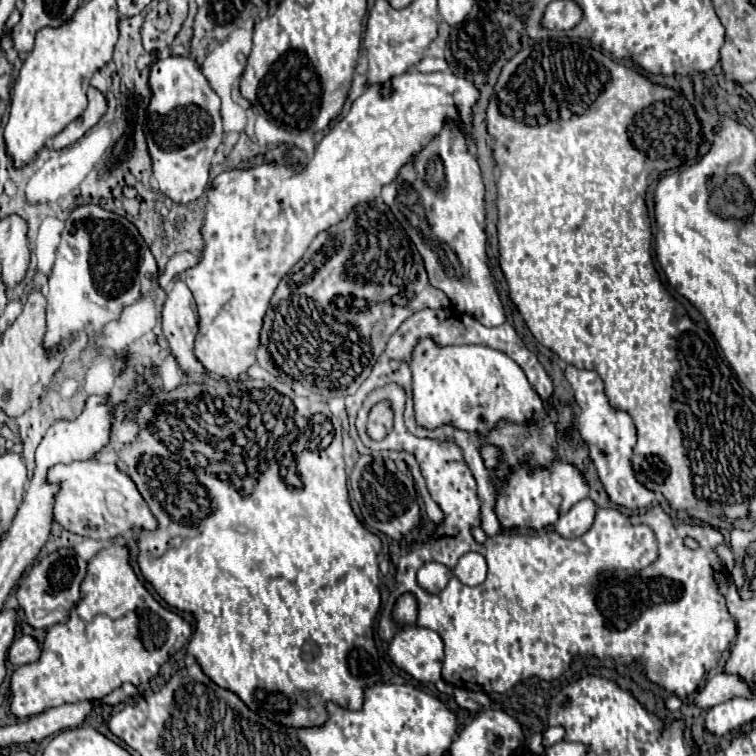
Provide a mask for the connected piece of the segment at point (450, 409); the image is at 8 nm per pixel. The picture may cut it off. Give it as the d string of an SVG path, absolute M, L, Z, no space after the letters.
M422 337L414 345L410 369L412 369L412 391L414 391L416 421L422 427L434 429L442 423L452 423L452 425L456 425L464 431L486 433L500 419L524 423L528 419L544 417L542 399L530 387L520 365L514 363L506 353L496 351L492 347L486 347L486 345L446 345L446 347L442 347L432 337Z

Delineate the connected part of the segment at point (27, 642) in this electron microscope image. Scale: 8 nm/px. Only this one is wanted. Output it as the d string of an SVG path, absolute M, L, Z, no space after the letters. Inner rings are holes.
M24 635L24 637L14 639L14 643L10 645L8 661L10 661L14 667L20 667L20 665L24 665L24 663L36 661L36 659L38 659L38 653L40 653L38 643L36 643L32 637Z

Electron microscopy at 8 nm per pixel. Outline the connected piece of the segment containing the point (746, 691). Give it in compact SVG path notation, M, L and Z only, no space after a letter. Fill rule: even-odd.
M718 673L698 691L694 697L694 705L700 709L710 709L722 701L732 697L754 697L750 685L742 685L742 679L726 673Z

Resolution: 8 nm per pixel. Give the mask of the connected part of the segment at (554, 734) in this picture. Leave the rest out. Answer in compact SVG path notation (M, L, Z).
M549 727L546 731L543 732L543 744L546 748L548 748L555 743L562 741L564 736L565 730L563 727Z

